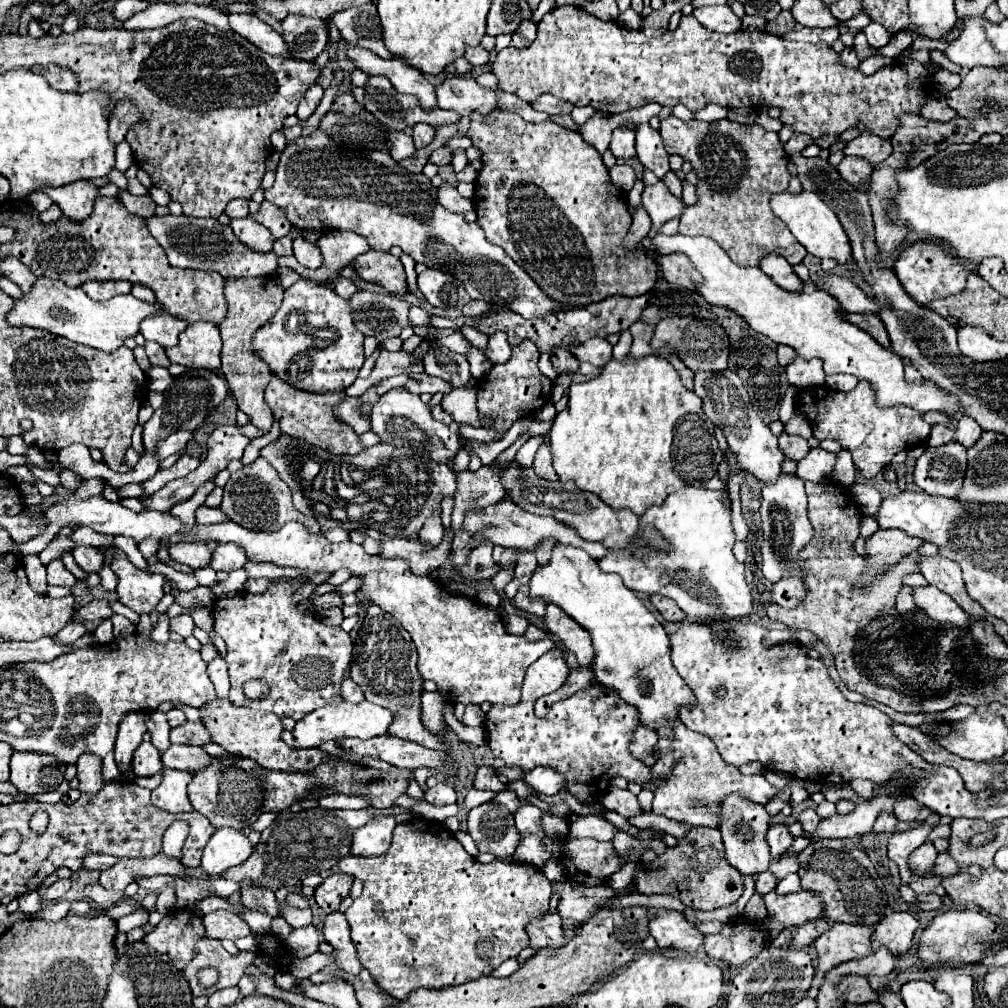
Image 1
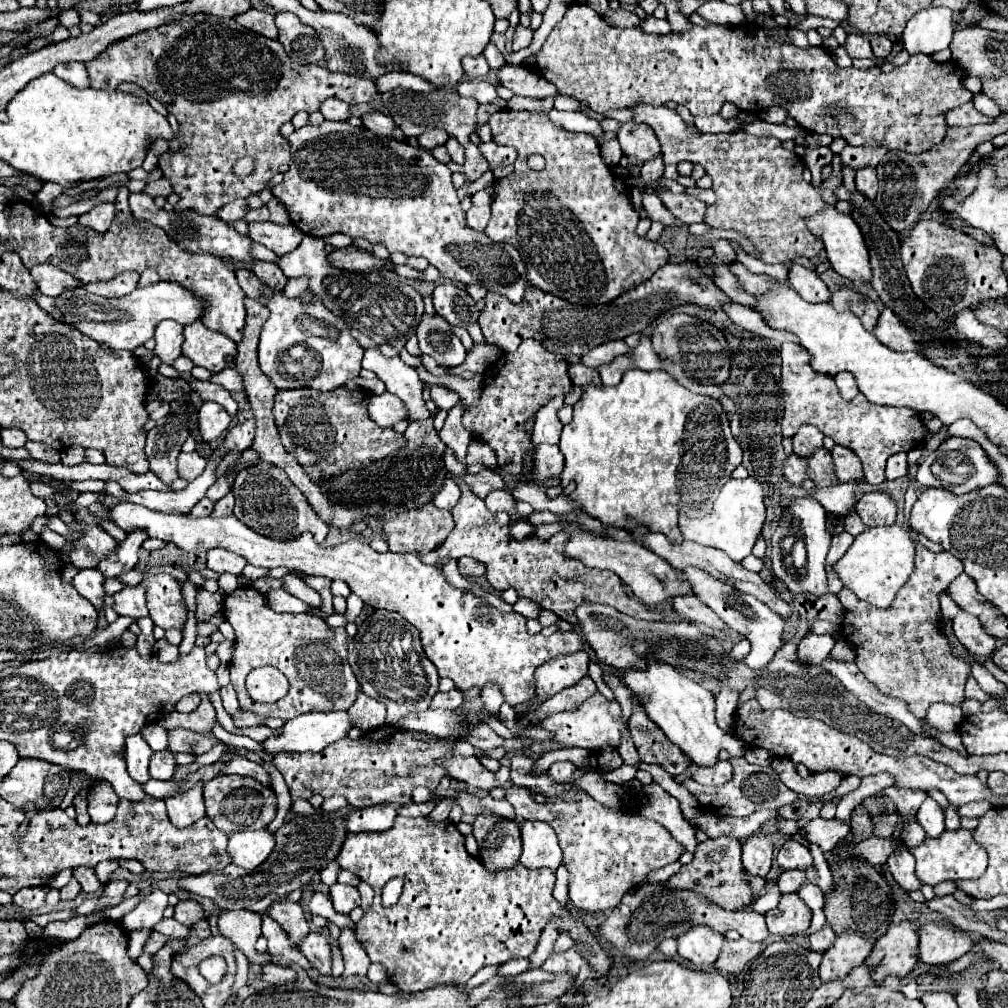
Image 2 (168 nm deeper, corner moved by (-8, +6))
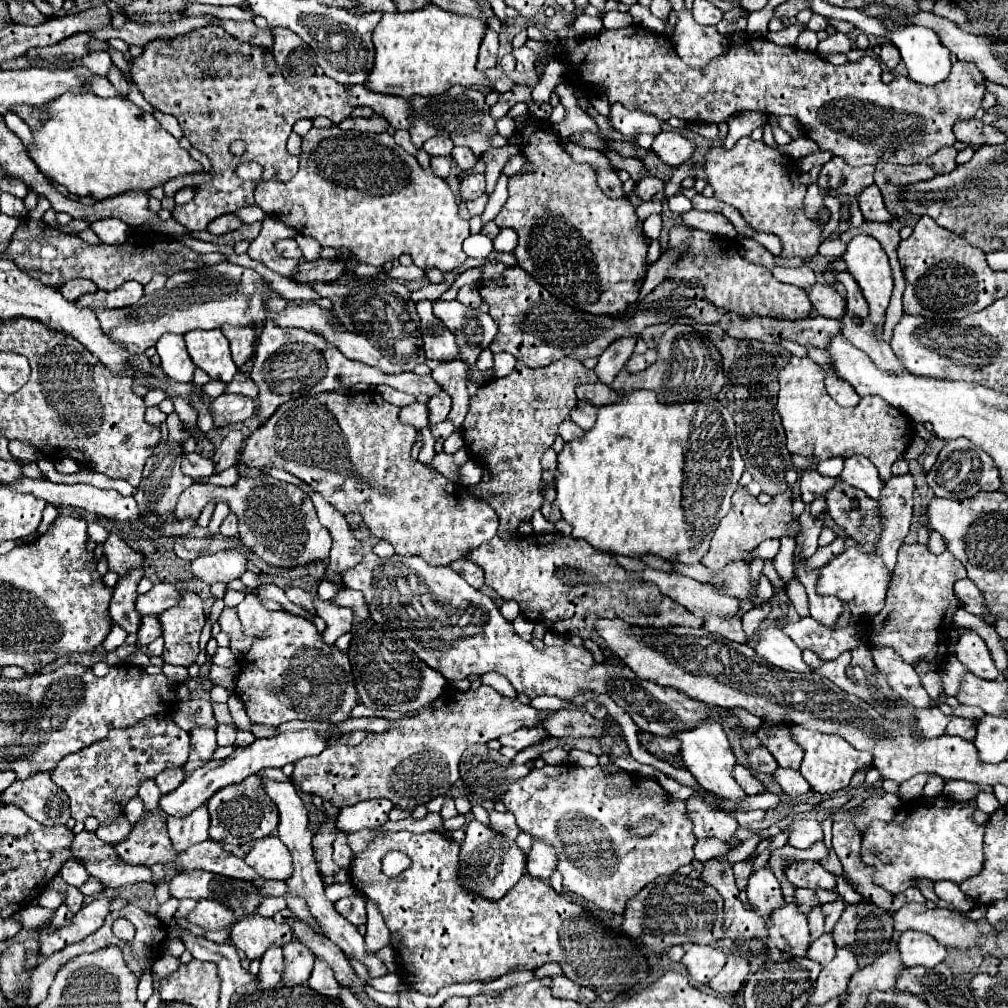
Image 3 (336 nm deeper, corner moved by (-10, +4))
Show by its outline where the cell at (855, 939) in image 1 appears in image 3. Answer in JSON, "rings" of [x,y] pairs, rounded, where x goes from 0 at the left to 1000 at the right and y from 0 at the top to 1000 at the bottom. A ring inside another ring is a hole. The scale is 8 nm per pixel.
{"rings":[[[832,940],[828,950],[820,954],[811,970],[809,984],[803,988],[803,996],[818,996],[840,982],[844,968],[852,962],[848,946],[844,940]]]}

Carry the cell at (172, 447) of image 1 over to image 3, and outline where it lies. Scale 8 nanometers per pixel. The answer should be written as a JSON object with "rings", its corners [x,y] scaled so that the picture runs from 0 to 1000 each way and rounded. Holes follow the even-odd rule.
{"rings":[[[221,391],[211,397],[211,419],[213,423],[239,421],[255,409],[253,395],[239,391]]]}

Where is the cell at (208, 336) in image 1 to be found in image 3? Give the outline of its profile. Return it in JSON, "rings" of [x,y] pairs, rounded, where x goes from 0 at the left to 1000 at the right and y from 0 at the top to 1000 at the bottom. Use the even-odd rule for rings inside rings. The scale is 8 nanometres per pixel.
{"rings":[[[217,325],[186,329],[184,341],[191,359],[203,367],[209,377],[229,379],[235,371],[235,363],[227,349],[227,339]]]}

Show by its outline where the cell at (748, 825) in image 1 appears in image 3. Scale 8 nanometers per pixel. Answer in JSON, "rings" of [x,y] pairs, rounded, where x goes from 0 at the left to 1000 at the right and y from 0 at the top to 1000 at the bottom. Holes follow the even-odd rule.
{"rings":[[[757,861],[749,867],[745,867],[739,885],[747,899],[747,905],[751,905],[753,909],[761,909],[769,901],[775,901],[779,897],[773,875],[763,861]]]}

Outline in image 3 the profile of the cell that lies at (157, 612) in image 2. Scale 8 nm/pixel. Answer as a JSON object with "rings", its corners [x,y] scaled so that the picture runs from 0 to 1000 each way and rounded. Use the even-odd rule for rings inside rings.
{"rings":[[[180,589],[180,597],[160,609],[164,633],[164,645],[160,653],[166,659],[188,663],[197,649],[197,631],[203,619],[203,609],[201,597],[195,589]]]}

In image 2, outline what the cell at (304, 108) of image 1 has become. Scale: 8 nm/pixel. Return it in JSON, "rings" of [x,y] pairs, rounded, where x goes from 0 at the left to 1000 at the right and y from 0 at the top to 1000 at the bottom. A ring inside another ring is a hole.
{"rings":[[[324,97],[318,105],[316,111],[322,115],[322,119],[334,119],[334,121],[342,121],[348,113],[346,113],[346,103],[338,101],[336,97]]]}

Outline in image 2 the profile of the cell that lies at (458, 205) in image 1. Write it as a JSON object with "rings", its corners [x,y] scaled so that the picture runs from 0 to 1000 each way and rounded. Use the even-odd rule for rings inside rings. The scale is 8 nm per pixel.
{"rings":[[[465,206],[463,208],[463,220],[471,228],[479,228],[485,220],[485,214],[487,214],[485,206]]]}

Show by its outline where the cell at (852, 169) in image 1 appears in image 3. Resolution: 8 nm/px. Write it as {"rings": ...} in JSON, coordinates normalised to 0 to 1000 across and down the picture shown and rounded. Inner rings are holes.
{"rings":[[[868,183],[864,187],[858,187],[858,190],[852,194],[852,206],[860,220],[884,220],[886,218],[886,214],[878,206],[876,194]]]}

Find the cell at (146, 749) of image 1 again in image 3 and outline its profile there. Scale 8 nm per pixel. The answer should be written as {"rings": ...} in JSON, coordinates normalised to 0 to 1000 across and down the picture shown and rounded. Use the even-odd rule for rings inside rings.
{"rings":[[[168,762],[168,764],[162,764],[156,772],[154,772],[154,778],[158,780],[160,788],[168,788],[172,786],[174,782],[178,782],[178,778],[184,774],[184,764],[182,762]]]}

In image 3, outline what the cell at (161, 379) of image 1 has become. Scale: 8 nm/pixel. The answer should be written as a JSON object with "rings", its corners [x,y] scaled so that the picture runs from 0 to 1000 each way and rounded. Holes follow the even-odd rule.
{"rings":[[[239,369],[233,371],[233,375],[225,381],[225,389],[233,389],[233,391],[245,391],[249,395],[257,393],[257,385],[255,381],[249,377],[249,373],[239,373]]]}

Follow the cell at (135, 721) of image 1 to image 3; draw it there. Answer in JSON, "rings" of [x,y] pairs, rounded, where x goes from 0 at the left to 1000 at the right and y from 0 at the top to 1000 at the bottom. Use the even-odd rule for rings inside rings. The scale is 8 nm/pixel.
{"rings":[[[144,774],[138,782],[138,790],[142,792],[142,798],[144,798],[144,806],[154,806],[158,802],[158,792],[160,792],[160,786],[156,782],[156,778],[152,774]]]}

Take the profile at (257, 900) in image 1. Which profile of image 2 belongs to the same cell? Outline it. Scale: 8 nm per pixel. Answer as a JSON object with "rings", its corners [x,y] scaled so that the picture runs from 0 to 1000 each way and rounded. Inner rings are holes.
{"rings":[[[275,893],[267,899],[267,909],[273,911],[281,923],[287,927],[287,933],[297,938],[299,931],[303,927],[307,927],[307,917],[303,911],[303,905],[299,901],[297,895],[289,895],[289,893]]]}

